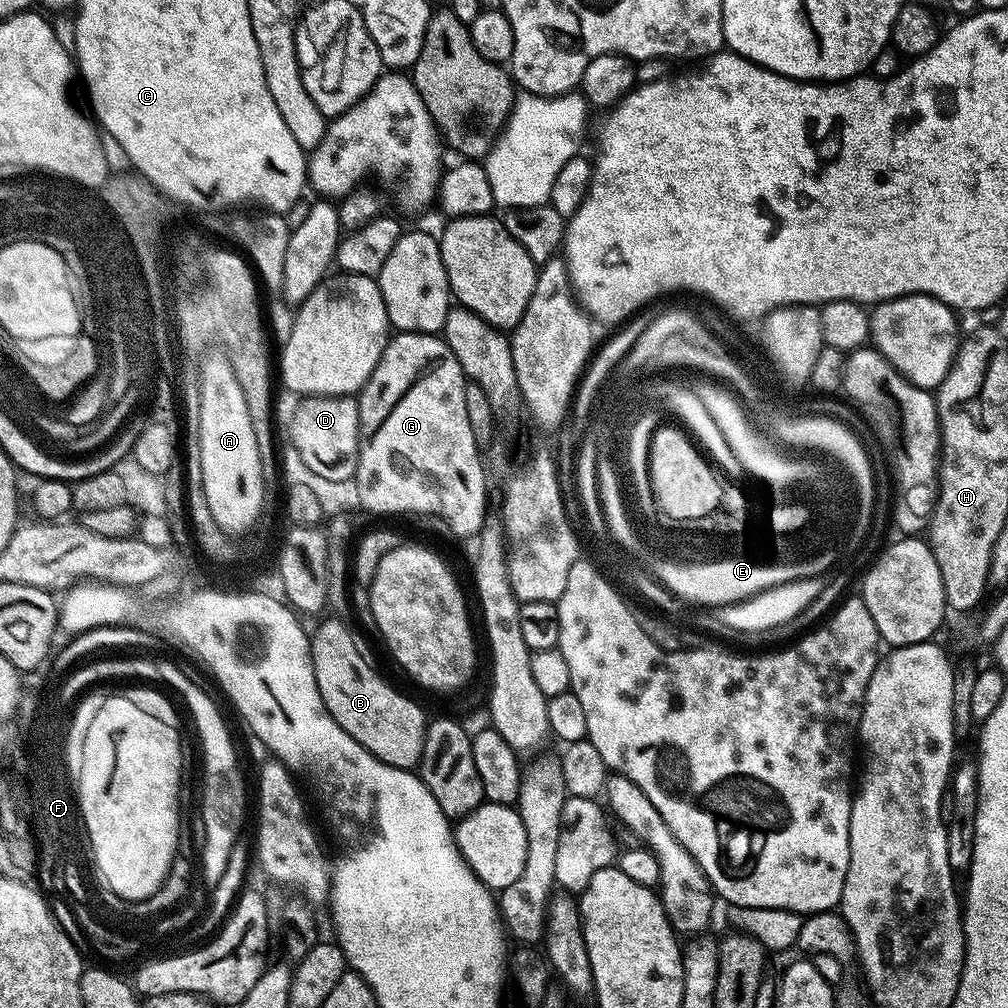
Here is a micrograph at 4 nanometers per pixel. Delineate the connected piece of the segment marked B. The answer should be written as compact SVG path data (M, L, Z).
M327 618L310 636L312 665L318 694L326 710L374 758L395 768L415 769L424 749L424 712L408 696L391 688L360 653L352 632L343 619Z

